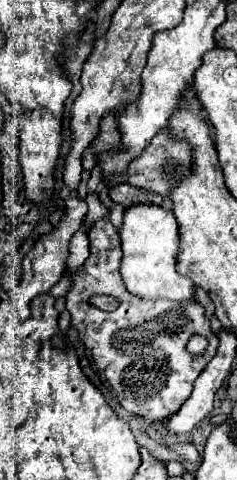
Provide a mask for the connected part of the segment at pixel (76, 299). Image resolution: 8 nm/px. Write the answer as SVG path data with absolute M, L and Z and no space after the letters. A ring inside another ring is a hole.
M99 220L89 234L91 254L75 272L73 288L65 296L71 326L77 330L87 356L93 358L95 370L107 380L119 404L129 414L143 416L149 422L163 422L189 398L193 382L215 356L219 340L213 336L199 302L141 300L127 292L119 272L119 260L123 256L119 248L119 230L109 220ZM101 294L113 296L119 306L113 312L95 308L91 298ZM195 334L205 336L209 342L203 354L189 354L185 350L185 344Z

